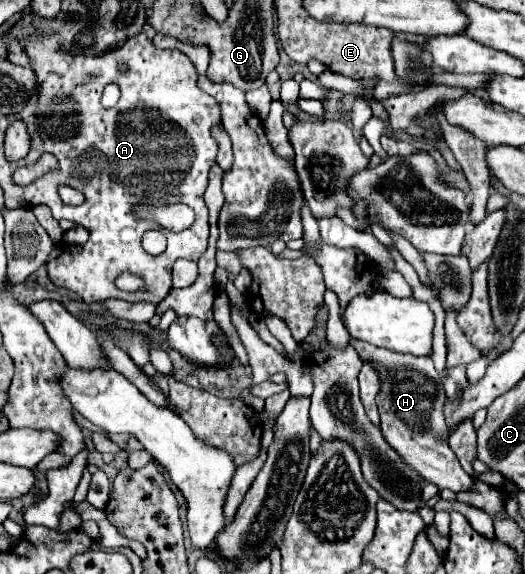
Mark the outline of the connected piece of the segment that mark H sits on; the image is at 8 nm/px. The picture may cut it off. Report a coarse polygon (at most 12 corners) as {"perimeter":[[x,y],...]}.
{"perimeter":[[351,338],[381,370],[381,430],[441,490],[469,490],[431,356]]}

